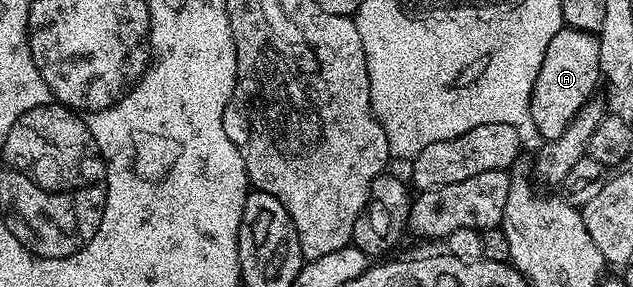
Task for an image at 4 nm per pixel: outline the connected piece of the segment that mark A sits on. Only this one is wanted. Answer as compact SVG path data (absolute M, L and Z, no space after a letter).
M564 26L552 42L548 42L548 54L544 54L544 62L540 62L540 74L536 74L536 86L530 99L529 123L534 124L543 141L559 138L568 129L577 112L595 95L597 84L600 84L597 35Z

